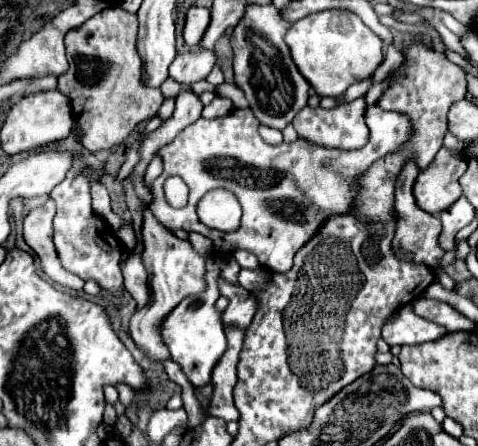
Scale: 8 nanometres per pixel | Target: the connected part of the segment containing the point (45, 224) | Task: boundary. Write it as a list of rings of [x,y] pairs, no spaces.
[[[48,200],[46,204],[32,210],[24,220],[24,240],[26,244],[38,254],[46,276],[64,288],[82,290],[84,282],[80,276],[72,272],[62,274],[62,262],[58,260],[54,242],[52,242],[52,220],[54,220],[54,202]]]

